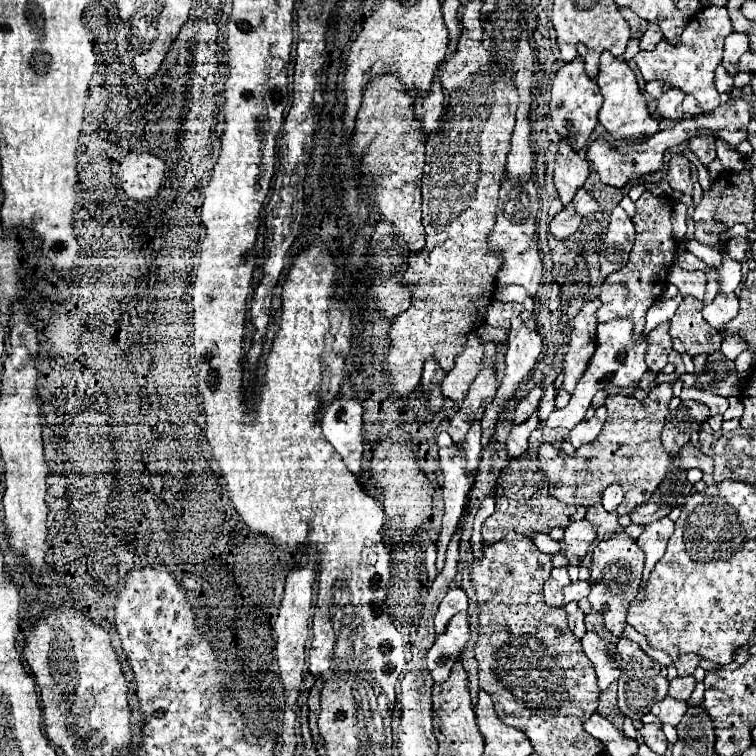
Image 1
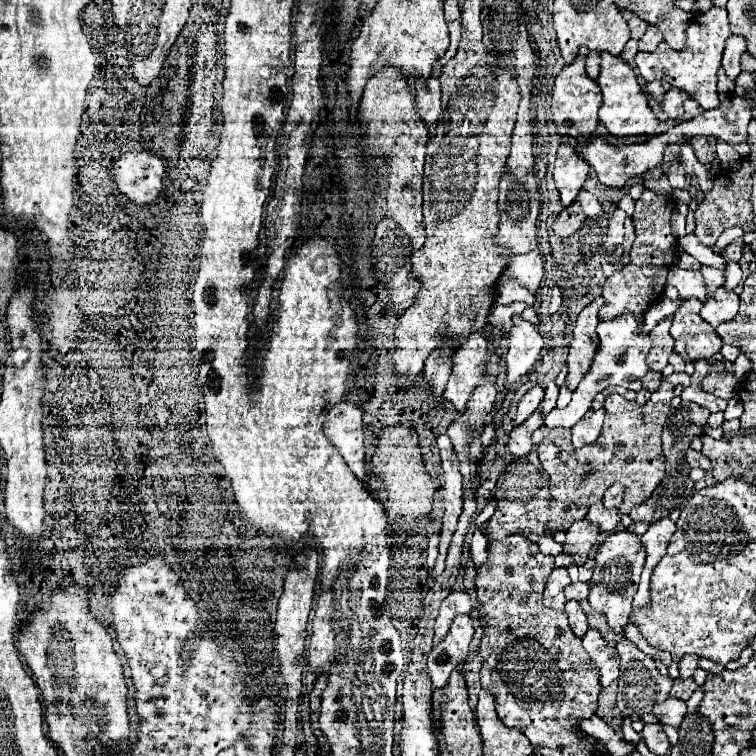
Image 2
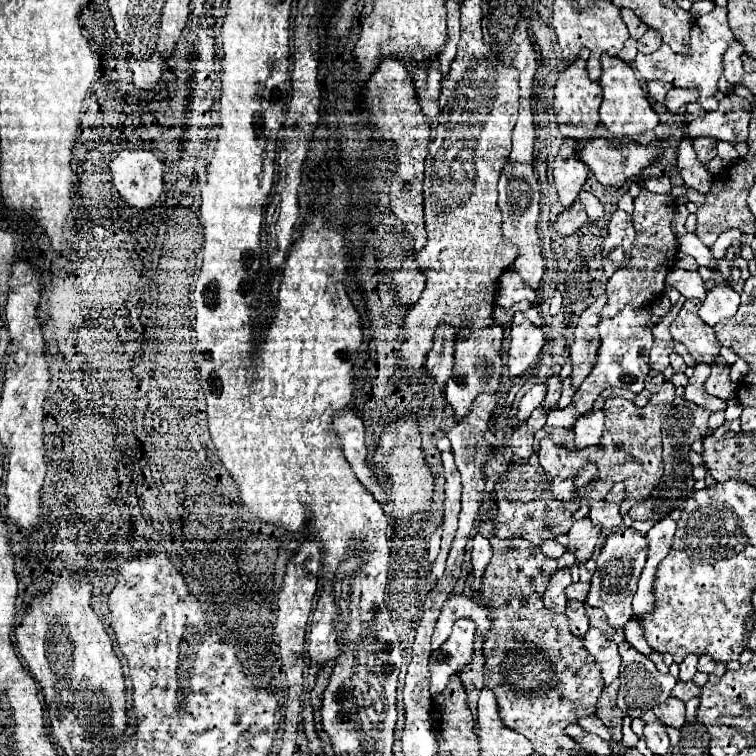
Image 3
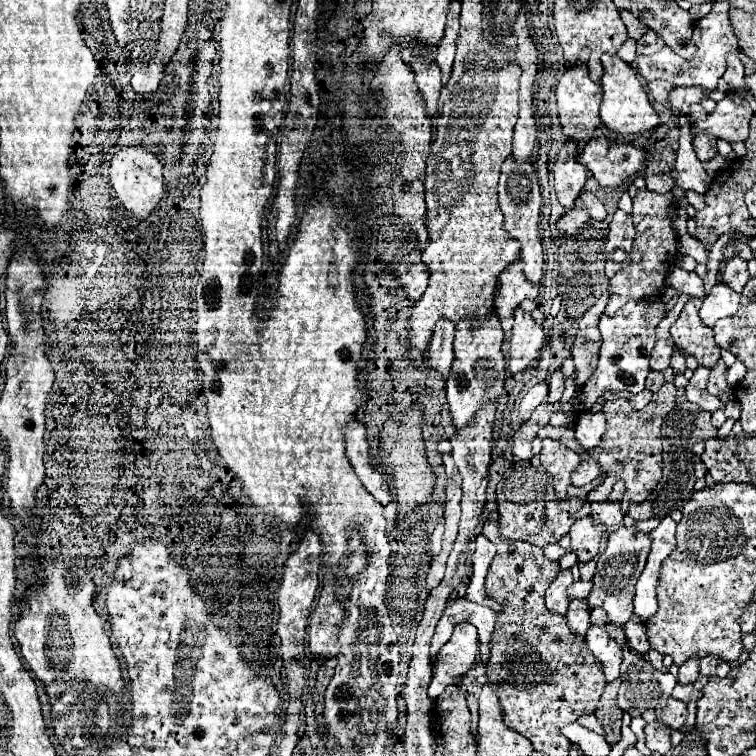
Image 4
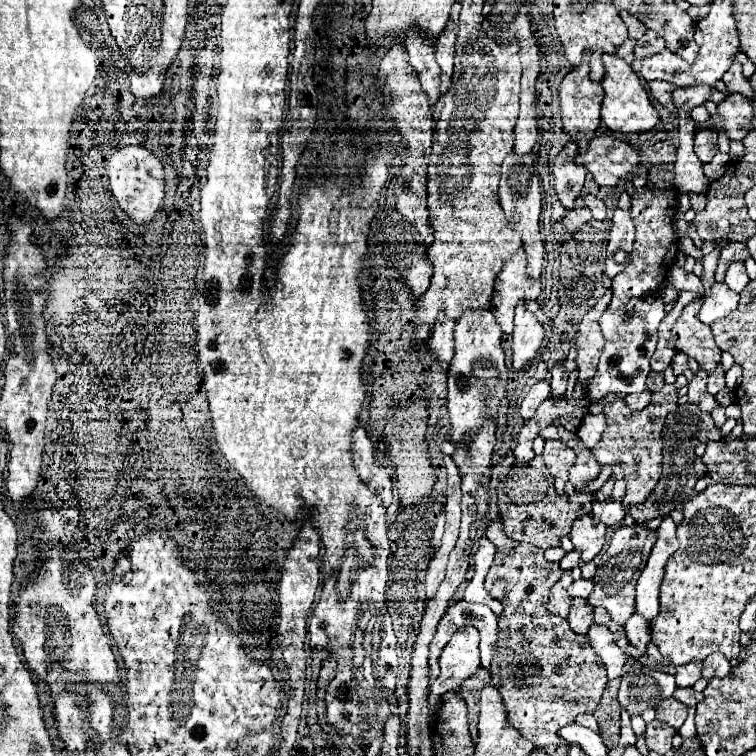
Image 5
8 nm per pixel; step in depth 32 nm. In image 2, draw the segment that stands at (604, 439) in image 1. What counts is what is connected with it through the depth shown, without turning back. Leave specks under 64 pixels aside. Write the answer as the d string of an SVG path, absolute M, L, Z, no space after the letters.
M663 382L660 388L650 394L650 400L640 406L634 400L626 400L620 394L606 396L606 420L602 434L590 446L582 446L580 450L566 454L556 444L544 440L538 446L538 458L542 470L549 476L549 489L552 498L592 506L598 504L604 496L604 490L614 482L622 482L624 486L624 502L620 506L620 514L630 514L630 510L638 504L644 504L648 496L662 482L666 472L666 458L662 454L661 435L663 426L671 412L671 401L674 398L674 386Z

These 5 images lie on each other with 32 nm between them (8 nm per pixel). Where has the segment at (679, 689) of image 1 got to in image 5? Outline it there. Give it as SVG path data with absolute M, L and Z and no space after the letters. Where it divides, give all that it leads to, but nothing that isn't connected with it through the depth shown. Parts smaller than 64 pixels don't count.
M678 686L676 690L674 690L674 694L672 694L676 700L680 700L680 702L684 702L686 706L690 706L690 704L698 704L700 700L702 700L702 692L696 692L692 686L686 686L686 688L682 688L682 686Z

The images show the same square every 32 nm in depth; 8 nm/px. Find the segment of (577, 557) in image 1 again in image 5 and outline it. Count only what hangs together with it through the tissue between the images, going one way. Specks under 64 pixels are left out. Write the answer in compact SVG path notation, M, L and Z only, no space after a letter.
M582 516L572 524L570 538L572 538L574 550L580 552L580 558L584 562L590 562L602 550L604 532L606 532L606 526L594 524L592 516Z

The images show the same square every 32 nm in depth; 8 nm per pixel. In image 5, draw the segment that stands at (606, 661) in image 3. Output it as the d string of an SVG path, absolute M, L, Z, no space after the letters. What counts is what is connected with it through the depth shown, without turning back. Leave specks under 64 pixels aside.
M592 624L588 630L588 638L590 638L590 646L594 648L594 652L600 656L600 660L606 666L606 674L608 680L614 680L618 676L622 676L622 666L626 662L626 654L618 648L614 634L608 630L608 626L602 624Z

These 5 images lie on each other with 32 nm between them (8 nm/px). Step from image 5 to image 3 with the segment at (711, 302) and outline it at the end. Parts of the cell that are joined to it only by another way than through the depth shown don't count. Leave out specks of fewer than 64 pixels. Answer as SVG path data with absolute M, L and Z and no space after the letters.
M716 286L714 290L708 292L706 300L702 302L700 308L700 318L710 324L716 326L720 320L724 318L732 318L738 310L740 304L740 296L728 288L728 286Z

